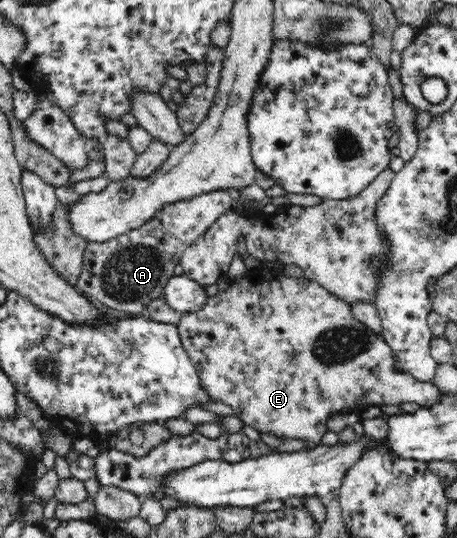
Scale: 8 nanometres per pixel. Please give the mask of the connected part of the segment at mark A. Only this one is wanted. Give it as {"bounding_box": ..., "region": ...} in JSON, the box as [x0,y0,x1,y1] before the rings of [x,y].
{"bounding_box":[78,190,234,315],"region":[[[219,190],[219,192],[211,192],[193,198],[193,200],[171,204],[171,206],[163,208],[148,223],[138,229],[117,236],[117,238],[105,242],[89,241],[82,260],[83,268],[82,274],[78,278],[78,288],[93,296],[93,298],[97,298],[99,302],[109,306],[109,308],[115,308],[115,310],[131,315],[145,313],[146,306],[149,306],[153,299],[164,298],[165,285],[175,275],[173,270],[175,270],[177,264],[180,264],[180,258],[185,249],[193,244],[221,214],[234,206],[228,192]]]}

